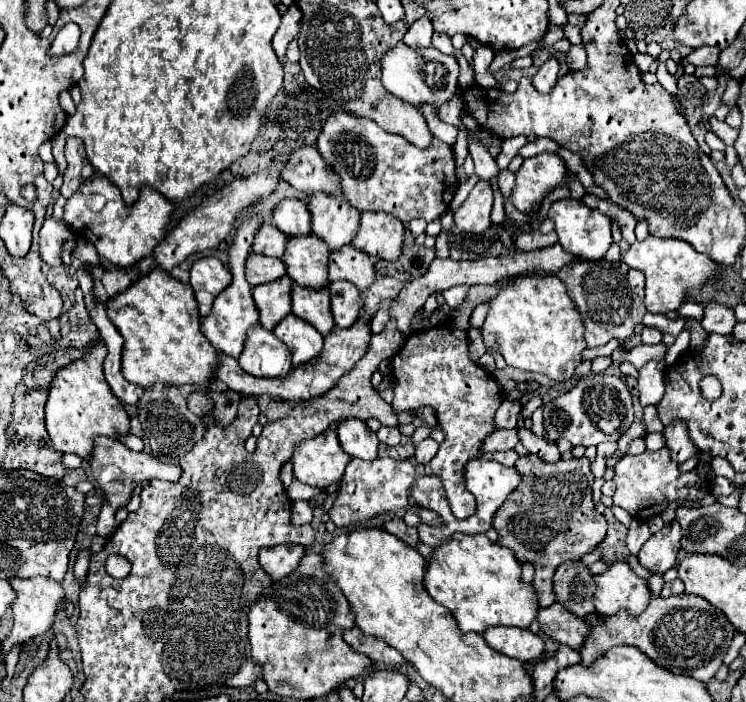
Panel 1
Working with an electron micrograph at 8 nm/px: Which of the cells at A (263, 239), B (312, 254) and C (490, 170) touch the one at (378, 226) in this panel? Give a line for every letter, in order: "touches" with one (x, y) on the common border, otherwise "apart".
A: apart
B: apart
C: apart

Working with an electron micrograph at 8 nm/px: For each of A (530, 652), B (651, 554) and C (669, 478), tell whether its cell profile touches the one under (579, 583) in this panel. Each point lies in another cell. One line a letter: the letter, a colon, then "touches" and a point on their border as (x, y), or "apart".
A: apart
B: apart
C: apart

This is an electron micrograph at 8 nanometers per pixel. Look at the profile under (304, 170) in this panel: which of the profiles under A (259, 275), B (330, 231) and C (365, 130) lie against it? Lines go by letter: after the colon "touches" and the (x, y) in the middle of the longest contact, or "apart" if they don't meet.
A: apart
B: touches (325, 193)
C: touches (331, 168)

